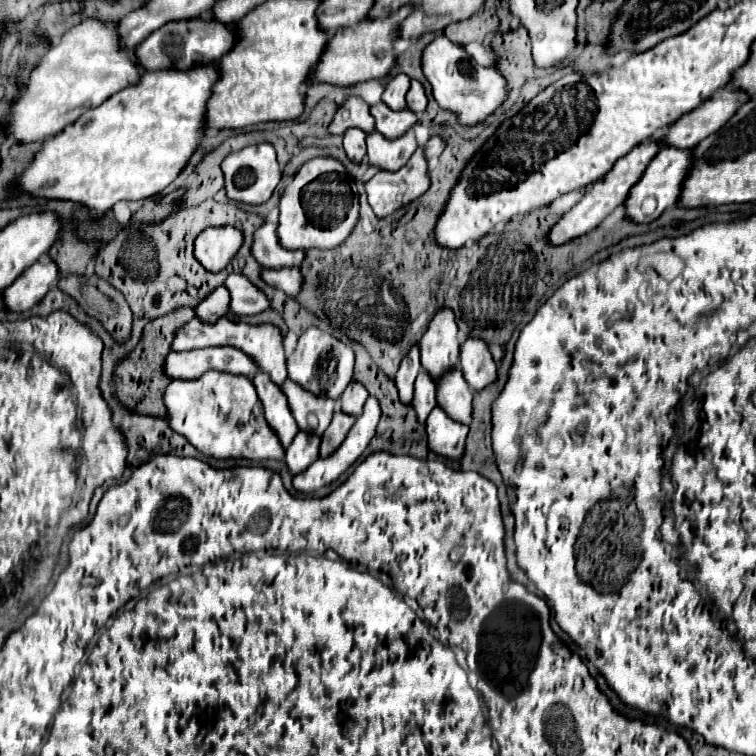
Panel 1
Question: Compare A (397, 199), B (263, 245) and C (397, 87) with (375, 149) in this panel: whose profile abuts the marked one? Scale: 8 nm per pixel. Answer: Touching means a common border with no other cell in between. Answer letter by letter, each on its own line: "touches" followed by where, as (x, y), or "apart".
A: touches (401, 166)
B: apart
C: apart

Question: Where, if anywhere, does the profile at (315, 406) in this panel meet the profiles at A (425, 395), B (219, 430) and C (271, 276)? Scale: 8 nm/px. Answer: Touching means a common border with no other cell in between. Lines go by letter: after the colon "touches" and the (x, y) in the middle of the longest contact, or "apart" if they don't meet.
A: apart
B: apart
C: apart

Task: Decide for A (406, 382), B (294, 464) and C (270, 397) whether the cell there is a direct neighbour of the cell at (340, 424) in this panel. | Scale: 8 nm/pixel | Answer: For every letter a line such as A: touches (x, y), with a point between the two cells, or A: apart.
A: apart
B: touches (318, 447)
C: apart

